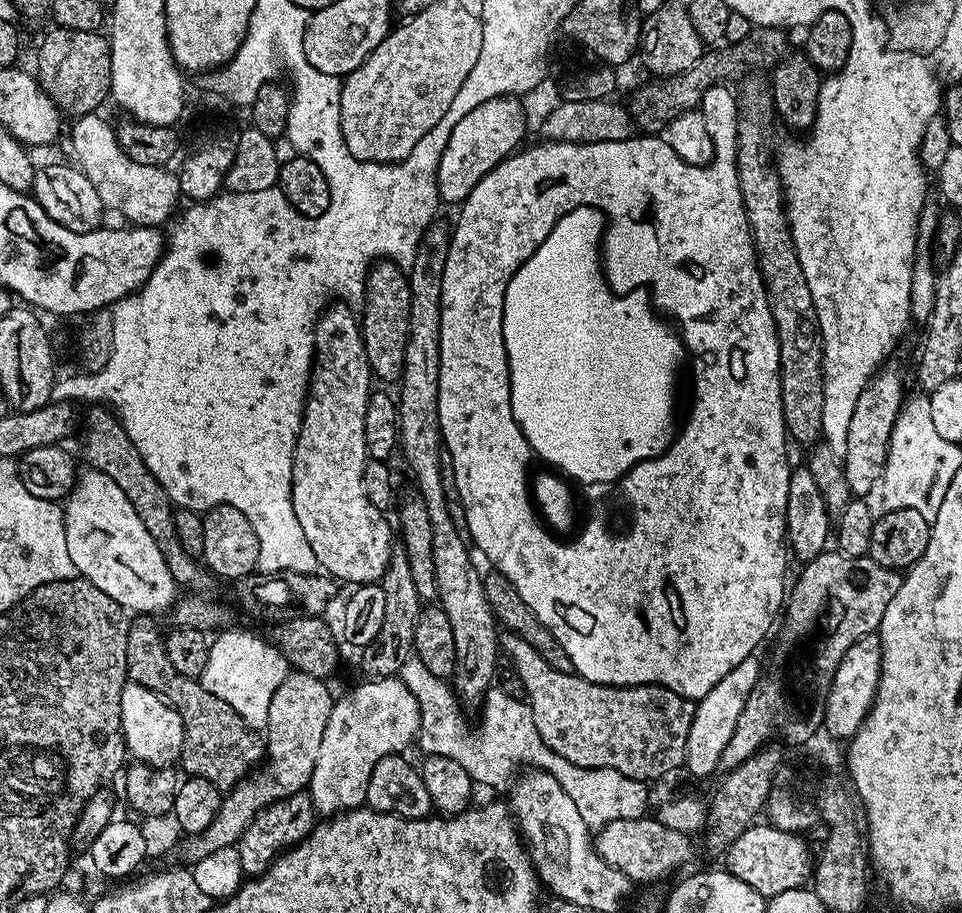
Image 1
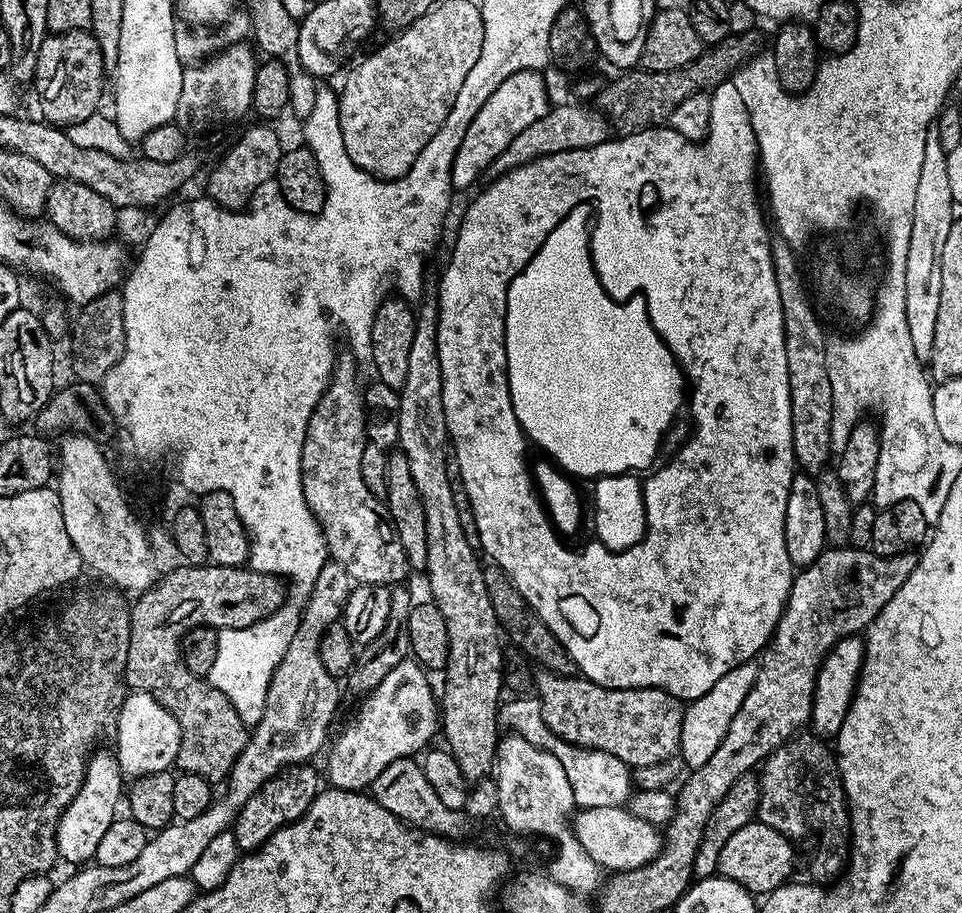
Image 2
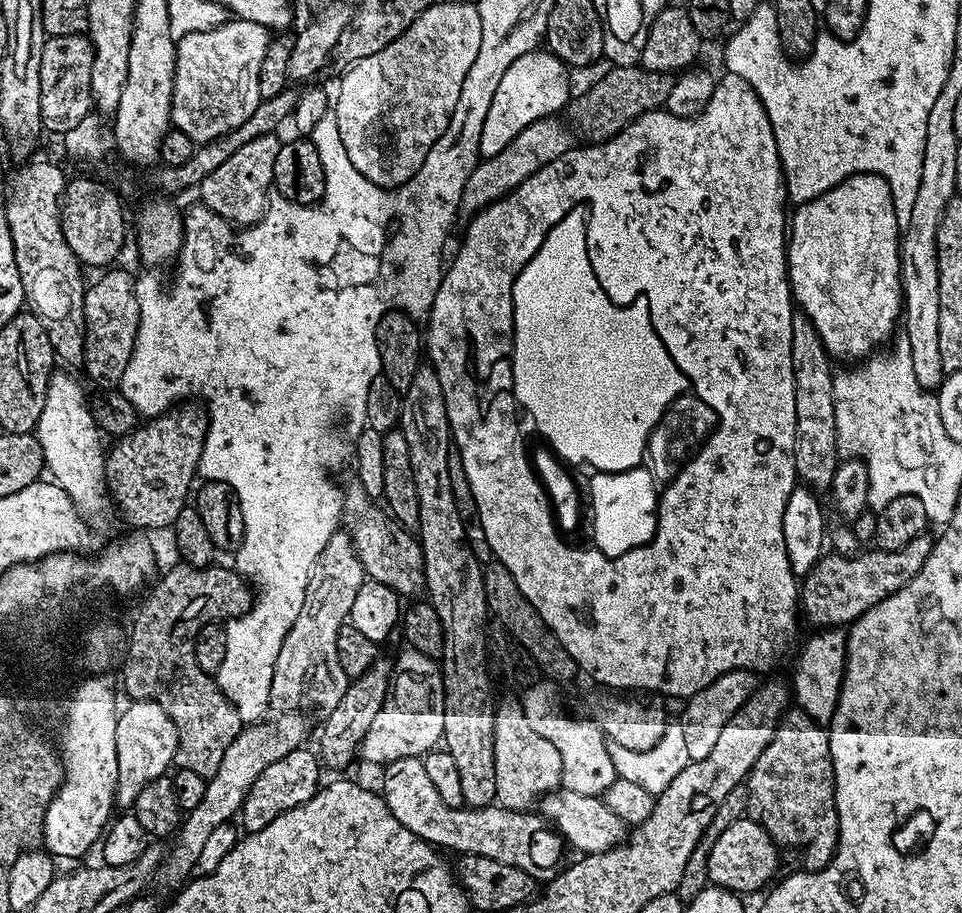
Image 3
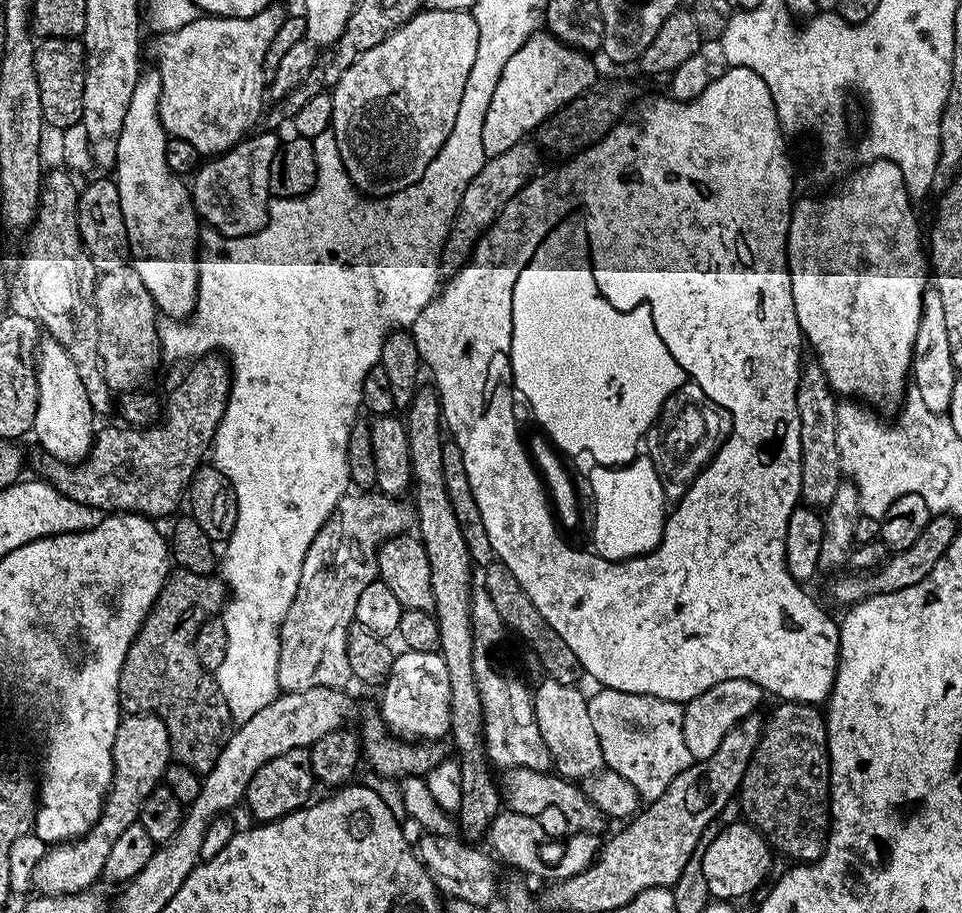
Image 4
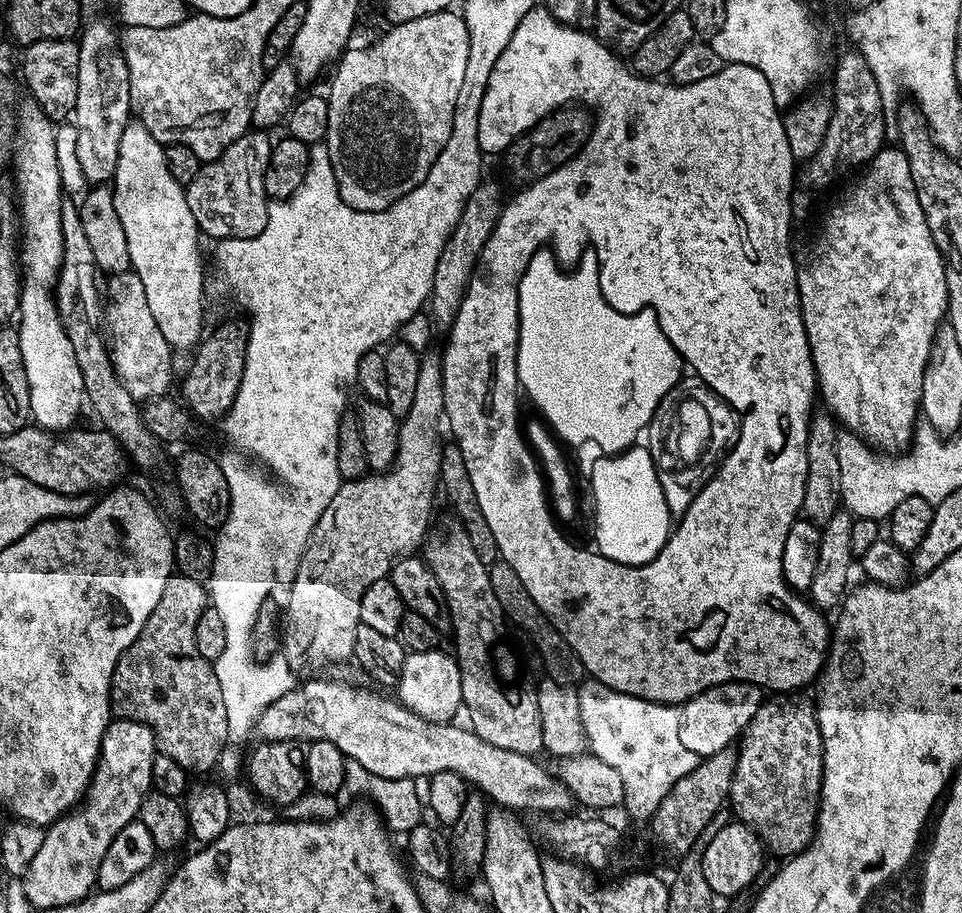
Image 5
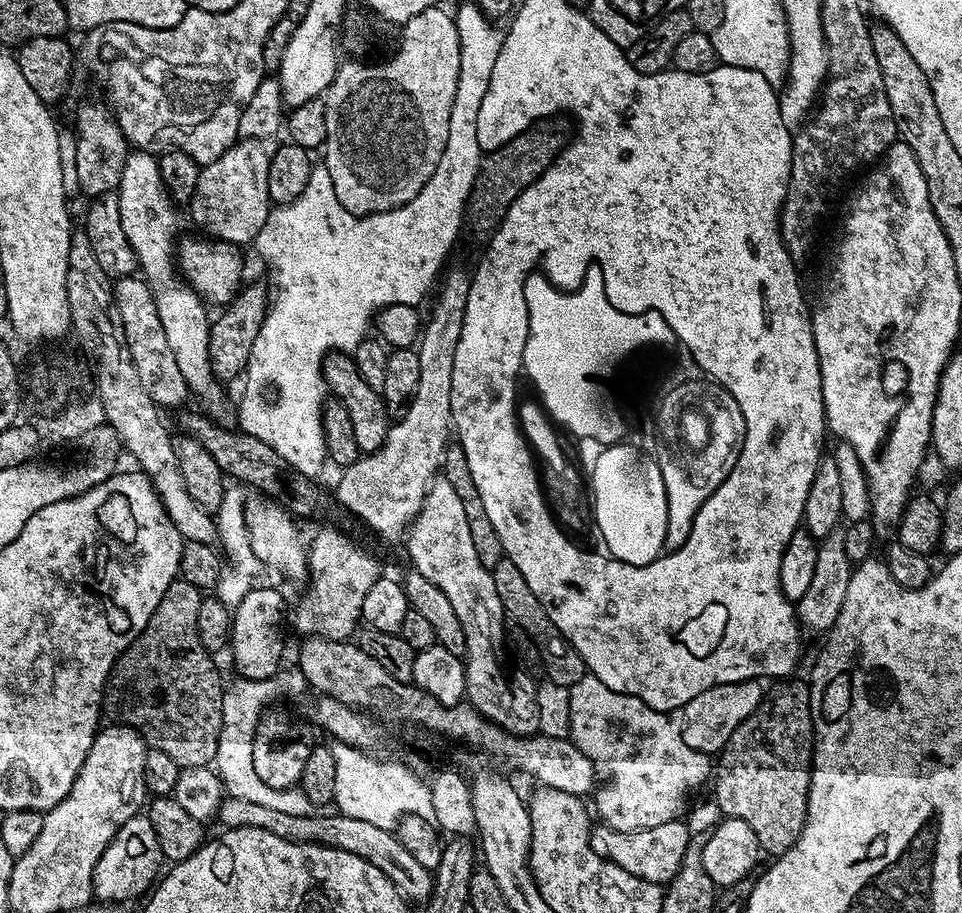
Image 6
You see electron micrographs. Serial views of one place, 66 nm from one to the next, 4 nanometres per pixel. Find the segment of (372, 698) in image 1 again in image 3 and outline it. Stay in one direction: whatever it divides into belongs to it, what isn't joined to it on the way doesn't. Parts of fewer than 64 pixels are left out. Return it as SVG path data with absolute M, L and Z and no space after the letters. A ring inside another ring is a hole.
M404 650L400 657L395 657L394 672L382 710L374 714L374 722L360 744L359 755L365 756L372 764L380 764L379 766L387 766L394 760L411 756L423 757L433 751L444 739L444 677L441 665L426 654Z

